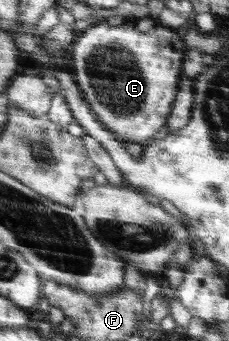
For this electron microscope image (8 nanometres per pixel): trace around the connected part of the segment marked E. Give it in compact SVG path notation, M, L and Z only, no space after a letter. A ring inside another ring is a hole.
M150 17L135 19L134 22L126 22L122 26L110 26L106 22L100 22L88 30L84 30L78 40L74 42L72 46L72 62L74 62L74 68L70 68L71 72L76 74L75 82L78 88L83 93L83 98L88 104L90 104L91 110L96 114L97 118L101 123L104 124L119 140L124 140L133 143L140 143L145 145L146 140L154 138L154 134L167 124L168 118L170 117L170 110L172 110L172 104L176 100L176 94L178 94L178 82L180 82L180 76L182 76L182 62L184 62L184 52L186 52L185 41L179 36L177 31L174 29L167 28L166 26L160 26L160 23L156 19Z

